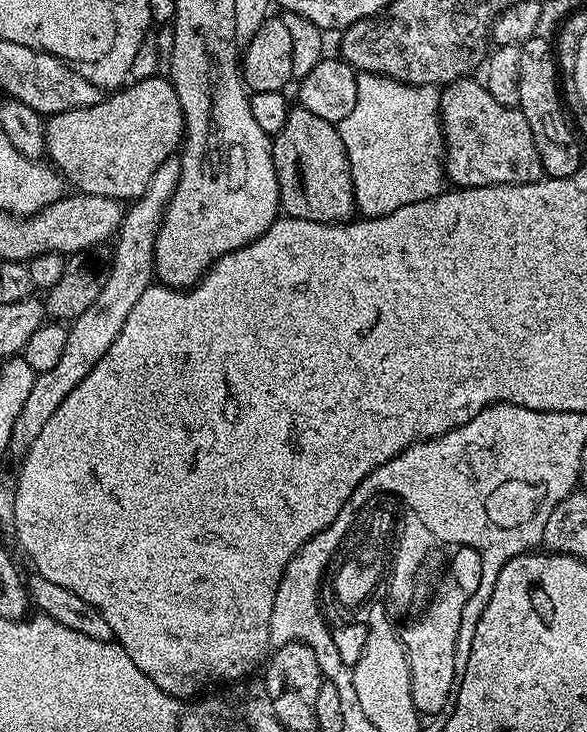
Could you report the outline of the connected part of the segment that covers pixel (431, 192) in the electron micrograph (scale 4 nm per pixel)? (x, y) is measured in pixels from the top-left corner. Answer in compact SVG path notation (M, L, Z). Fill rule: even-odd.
M373 72L359 73L356 81L358 82L358 98L354 101L354 110L350 110L350 114L346 114L346 118L340 120L338 127L340 129L340 137L342 138L342 146L346 146L346 154L350 162L357 209L368 218L385 216L402 206L410 206L414 202L422 202L440 195L446 188L443 161L444 138L440 126L440 92L430 84L404 84L400 80L391 80L389 76L379 76Z

